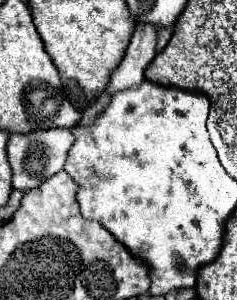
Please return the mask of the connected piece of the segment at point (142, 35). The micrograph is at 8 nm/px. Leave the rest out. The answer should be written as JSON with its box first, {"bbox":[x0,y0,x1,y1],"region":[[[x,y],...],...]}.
{"bbox":[106,26,156,96],"region":[[[138,26],[126,48],[126,54],[118,68],[110,74],[106,92],[114,96],[116,92],[138,88],[144,80],[144,70],[156,56],[156,30],[150,26]]]}

